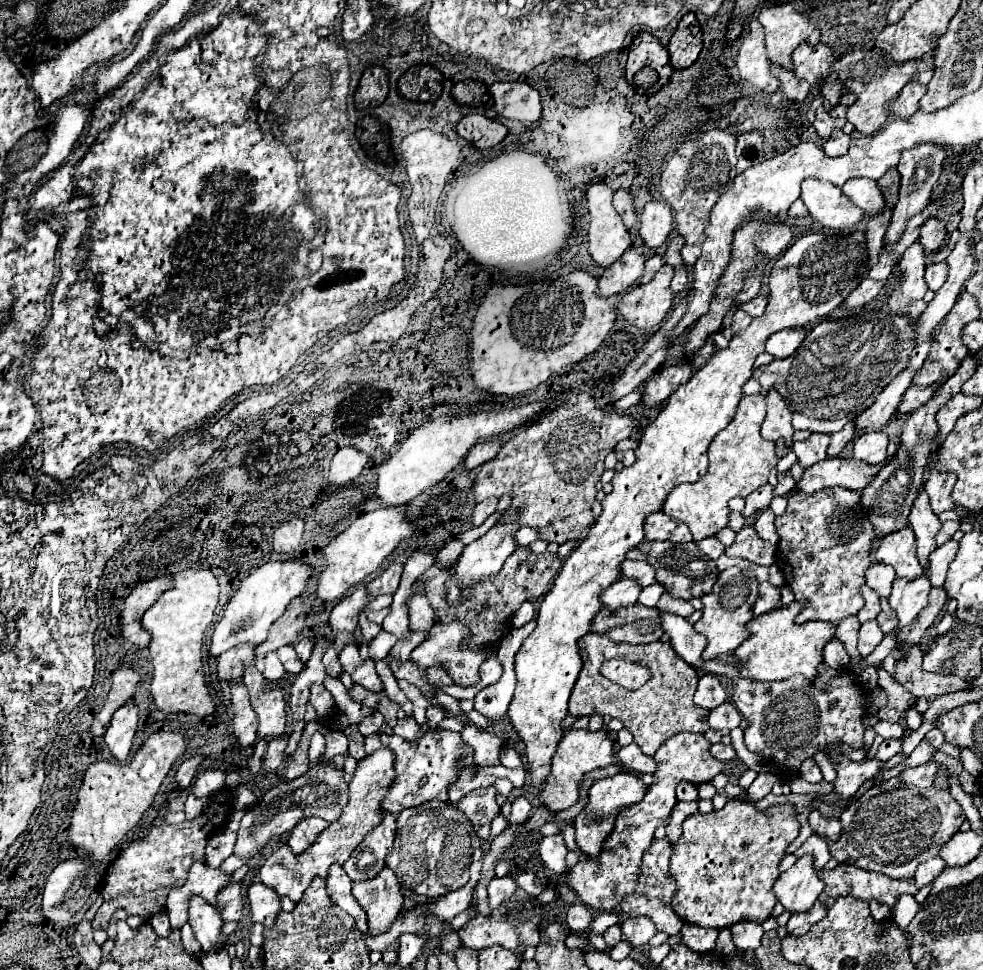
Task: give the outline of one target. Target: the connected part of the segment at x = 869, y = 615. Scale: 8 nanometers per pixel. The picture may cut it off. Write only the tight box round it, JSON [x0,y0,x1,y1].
[857,586,881,624]

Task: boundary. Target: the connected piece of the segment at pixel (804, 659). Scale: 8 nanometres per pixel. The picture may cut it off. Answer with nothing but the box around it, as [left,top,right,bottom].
[733,602,835,682]

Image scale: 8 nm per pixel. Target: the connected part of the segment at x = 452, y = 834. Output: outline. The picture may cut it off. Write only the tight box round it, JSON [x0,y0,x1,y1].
[387,800,481,898]

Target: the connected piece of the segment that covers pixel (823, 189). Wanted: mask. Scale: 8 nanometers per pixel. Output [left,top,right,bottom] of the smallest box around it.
[801,180,863,228]

